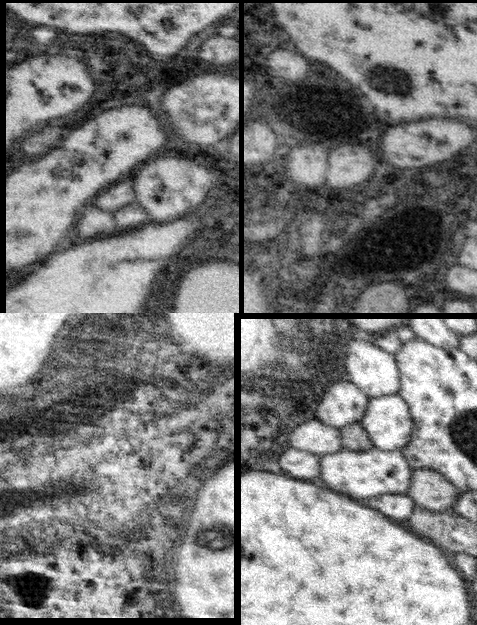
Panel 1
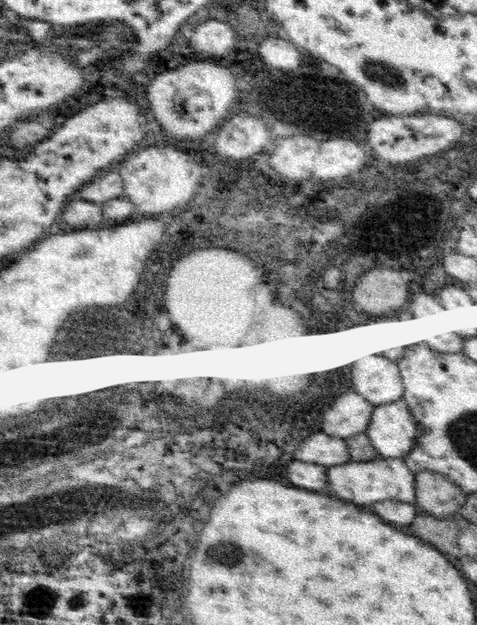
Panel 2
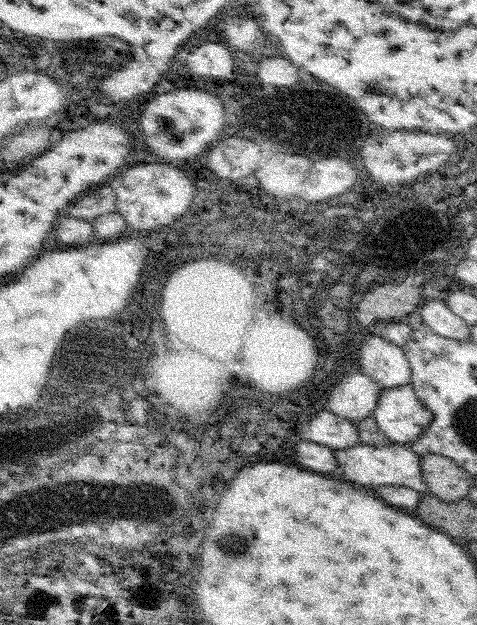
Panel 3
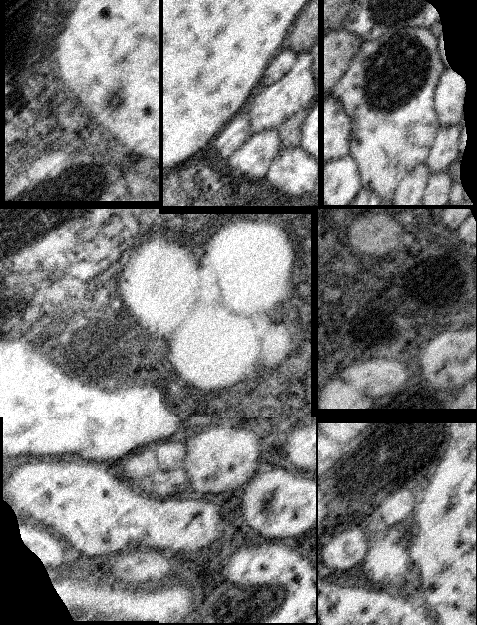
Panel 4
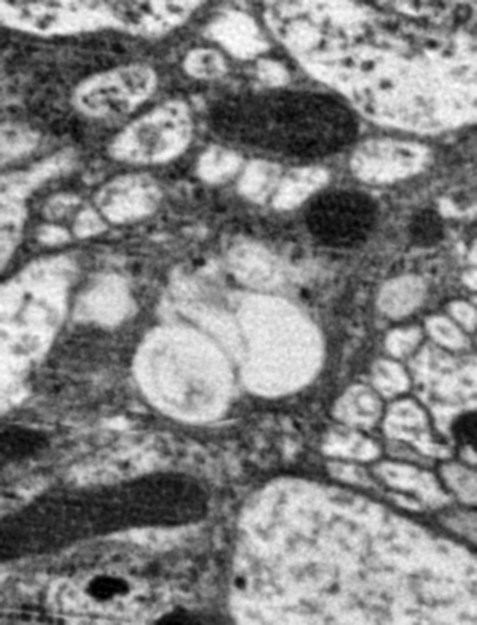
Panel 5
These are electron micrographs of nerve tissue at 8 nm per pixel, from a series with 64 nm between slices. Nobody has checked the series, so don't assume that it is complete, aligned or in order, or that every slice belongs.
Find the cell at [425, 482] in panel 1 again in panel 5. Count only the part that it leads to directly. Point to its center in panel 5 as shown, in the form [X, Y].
[476, 489]

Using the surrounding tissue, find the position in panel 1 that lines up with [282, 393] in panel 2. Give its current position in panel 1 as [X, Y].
[281, 381]

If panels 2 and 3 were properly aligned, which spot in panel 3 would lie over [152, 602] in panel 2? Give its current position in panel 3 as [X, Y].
[156, 594]

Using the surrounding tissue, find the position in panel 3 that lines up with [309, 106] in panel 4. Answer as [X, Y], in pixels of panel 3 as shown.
[405, 447]

